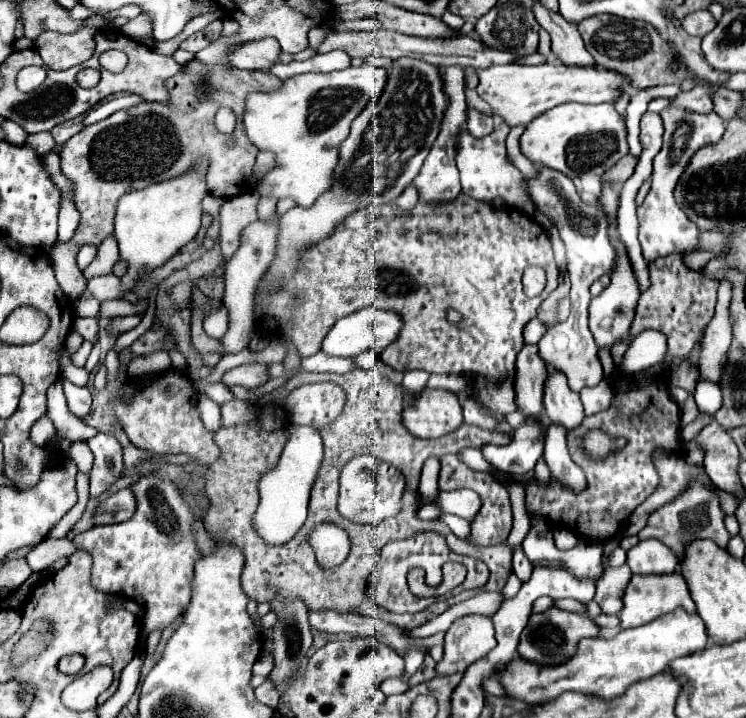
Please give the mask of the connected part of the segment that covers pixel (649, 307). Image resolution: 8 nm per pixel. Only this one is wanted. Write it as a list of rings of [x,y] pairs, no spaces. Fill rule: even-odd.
[[[678,254],[656,258],[648,264],[648,268],[650,268],[650,288],[646,288],[638,300],[636,318],[632,322],[632,338],[648,328],[660,330],[668,336],[666,360],[684,358],[690,354],[696,340],[702,336],[702,332],[706,330],[708,322],[714,316],[718,282],[708,280],[700,276],[696,270],[686,268]]]

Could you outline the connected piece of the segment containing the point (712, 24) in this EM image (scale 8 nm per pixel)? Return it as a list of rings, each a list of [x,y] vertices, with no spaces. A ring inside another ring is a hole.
[[[708,10],[692,12],[684,20],[684,30],[688,34],[692,34],[692,36],[704,36],[704,34],[708,34],[714,28],[716,28],[716,20],[714,20],[714,16]]]

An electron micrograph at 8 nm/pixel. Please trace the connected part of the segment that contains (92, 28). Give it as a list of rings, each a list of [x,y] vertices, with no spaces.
[[[88,18],[86,20],[86,26],[74,34],[56,34],[56,32],[44,32],[36,38],[34,46],[36,50],[40,52],[44,64],[52,70],[66,70],[66,68],[72,68],[72,66],[78,66],[82,62],[86,62],[92,54],[94,54],[94,34],[98,32],[98,20],[104,20],[104,18]]]

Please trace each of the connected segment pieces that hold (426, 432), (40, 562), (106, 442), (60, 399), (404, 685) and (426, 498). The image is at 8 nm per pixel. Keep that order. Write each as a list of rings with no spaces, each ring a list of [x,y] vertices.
[[[424,388],[410,406],[402,410],[402,426],[416,438],[438,438],[448,432],[454,432],[462,424],[462,408],[458,396],[448,390]]]
[[[46,538],[42,540],[40,544],[36,544],[28,556],[26,556],[26,562],[30,564],[30,568],[34,572],[42,572],[46,570],[52,562],[56,562],[58,558],[62,556],[70,556],[78,550],[78,546],[70,540],[70,538]]]
[[[98,432],[88,446],[94,454],[94,466],[90,472],[90,498],[98,498],[104,494],[120,476],[122,464],[122,446],[110,434]]]
[[[60,380],[48,388],[48,412],[46,412],[46,416],[54,422],[54,428],[56,428],[56,434],[60,440],[82,442],[82,440],[88,440],[96,434],[94,428],[86,426],[80,418],[76,418],[66,408],[66,398],[64,398]]]
[[[388,678],[388,680],[382,682],[382,692],[386,696],[390,696],[390,694],[402,694],[406,690],[408,690],[408,682],[404,682],[402,678]]]
[[[435,456],[428,458],[423,466],[419,484],[422,505],[425,503],[435,503],[439,493],[437,488],[439,471],[440,459]]]

